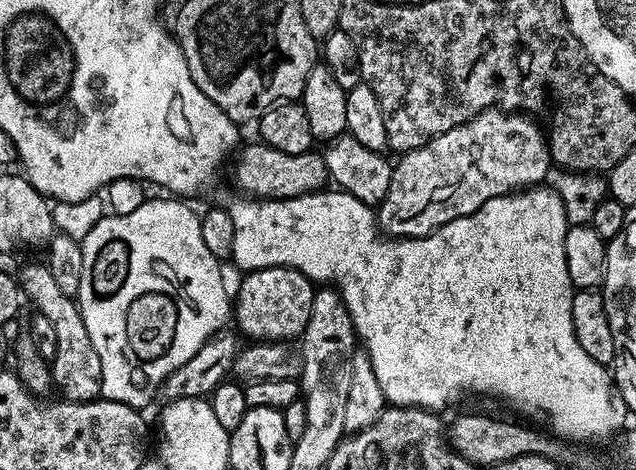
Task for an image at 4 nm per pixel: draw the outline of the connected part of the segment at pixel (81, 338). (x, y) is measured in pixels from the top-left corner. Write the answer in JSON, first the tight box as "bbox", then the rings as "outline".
{"bbox":[18,261,104,402],"outline":[[[25,261],[18,271],[18,281],[25,299],[36,305],[35,313],[50,320],[51,326],[54,327],[58,348],[50,360],[50,369],[52,385],[57,391],[60,389],[59,397],[65,402],[97,401],[104,385],[104,365],[102,360],[98,360],[98,348],[90,344],[90,332],[80,315],[77,299],[58,288],[54,276],[50,276],[50,268],[43,261]]]}

